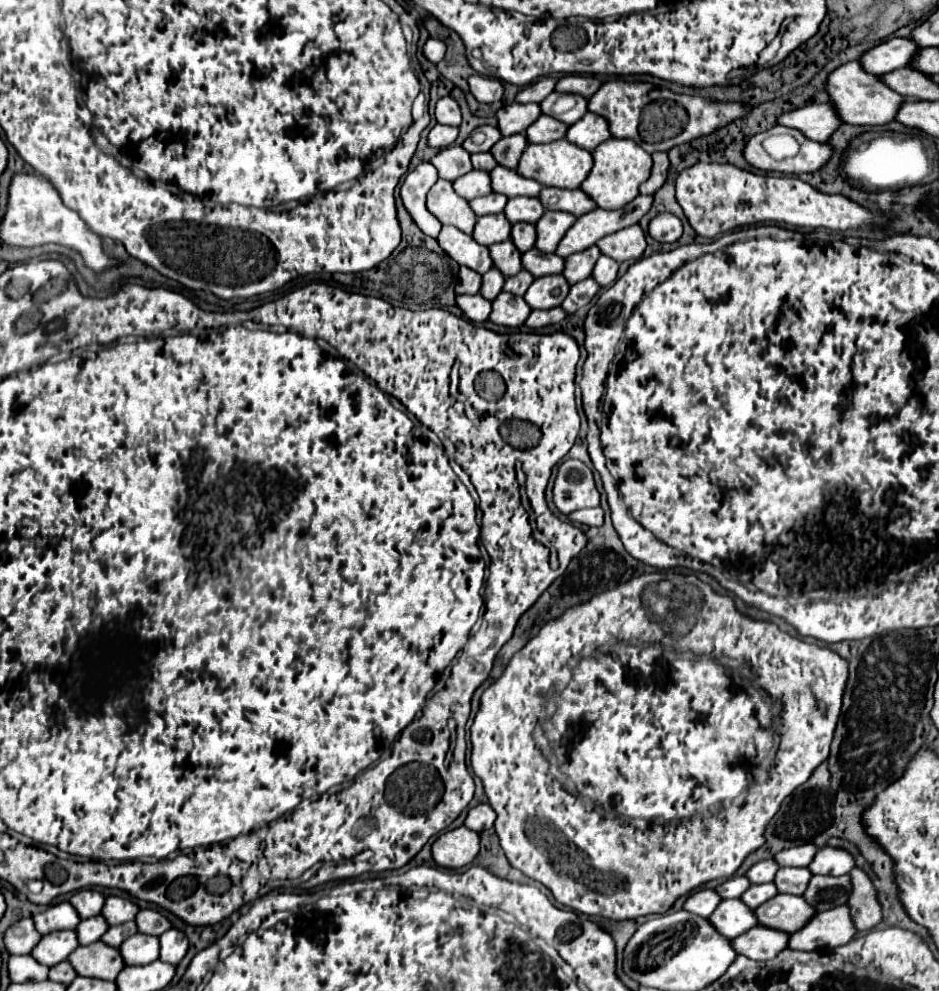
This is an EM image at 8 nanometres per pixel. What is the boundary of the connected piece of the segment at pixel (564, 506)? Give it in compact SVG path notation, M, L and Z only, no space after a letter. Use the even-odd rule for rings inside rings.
M568 459L558 467L554 481L554 503L566 515L576 509L600 505L594 475L582 461Z

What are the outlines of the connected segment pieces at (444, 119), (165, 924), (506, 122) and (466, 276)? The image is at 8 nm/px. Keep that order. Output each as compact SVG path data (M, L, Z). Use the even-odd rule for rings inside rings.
M442 97L436 103L436 121L442 125L456 125L456 127L460 125L462 113L460 113L460 107L456 105L456 99Z
M142 909L136 915L136 925L140 933L148 933L148 935L162 935L172 927L170 919L162 915L158 909Z
M510 103L498 109L498 129L502 135L524 133L542 113L538 103Z
M460 267L460 281L456 285L456 295L462 295L462 293L468 293L468 295L474 295L480 291L482 287L482 275L468 269L468 267Z

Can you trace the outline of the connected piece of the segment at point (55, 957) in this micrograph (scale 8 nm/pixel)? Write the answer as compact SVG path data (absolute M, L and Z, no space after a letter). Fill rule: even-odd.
M54 931L40 939L32 951L32 957L46 967L54 967L66 961L78 945L80 943L76 943L76 931Z

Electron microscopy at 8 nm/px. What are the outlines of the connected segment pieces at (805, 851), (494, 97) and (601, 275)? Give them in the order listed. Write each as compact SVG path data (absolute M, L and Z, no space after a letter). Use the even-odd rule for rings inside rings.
M798 845L776 853L776 863L780 867L808 867L816 853L818 853L816 845Z
M474 73L468 83L470 83L472 95L480 103L494 103L494 101L500 101L502 95L504 95L502 83L498 79L494 79L494 77L486 77L486 75Z
M602 255L596 265L594 265L594 271L592 271L592 277L602 285L602 287L608 287L616 281L618 277L618 261L614 261L612 257L606 257Z

